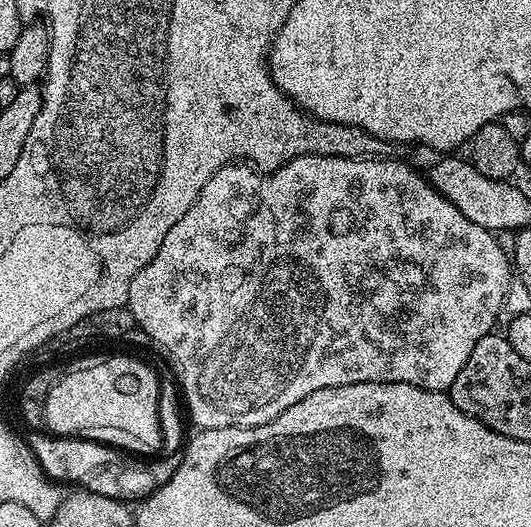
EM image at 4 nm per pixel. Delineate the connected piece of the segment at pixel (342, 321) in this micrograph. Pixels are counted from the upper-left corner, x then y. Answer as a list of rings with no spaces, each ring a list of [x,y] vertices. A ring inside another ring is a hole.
[[[309,153],[284,163],[284,167],[275,169],[272,173],[263,173],[249,163],[226,165],[220,171],[216,171],[216,175],[212,175],[212,179],[208,179],[208,183],[204,183],[196,203],[192,203],[192,207],[184,215],[184,219],[180,219],[180,223],[176,223],[176,227],[172,227],[172,231],[168,231],[168,235],[164,235],[164,239],[160,243],[160,251],[156,251],[154,258],[141,269],[136,275],[136,279],[132,279],[132,287],[128,291],[126,305],[132,311],[135,326],[139,330],[143,329],[174,360],[175,366],[173,365],[173,368],[176,370],[177,383],[180,386],[181,396],[184,398],[185,412],[188,417],[188,412],[190,412],[190,417],[198,424],[199,430],[219,429],[220,427],[244,427],[247,429],[253,425],[263,425],[276,419],[276,415],[288,411],[288,407],[292,407],[292,403],[300,403],[300,399],[312,395],[312,391],[324,391],[324,387],[344,387],[348,383],[380,383],[383,381],[384,383],[408,383],[421,389],[431,389],[434,393],[448,391],[452,387],[452,383],[456,383],[456,375],[460,375],[464,363],[468,363],[468,355],[472,355],[476,343],[480,343],[480,339],[484,339],[484,335],[495,332],[497,325],[494,324],[497,323],[498,316],[504,313],[506,297],[509,295],[512,282],[512,261],[507,250],[506,253],[502,250],[501,243],[494,238],[497,236],[491,230],[472,223],[472,219],[464,219],[460,210],[444,194],[439,193],[423,174],[421,177],[412,166],[405,165],[402,161],[389,161],[388,158],[389,156],[386,155],[379,156],[377,159],[320,157]]]

